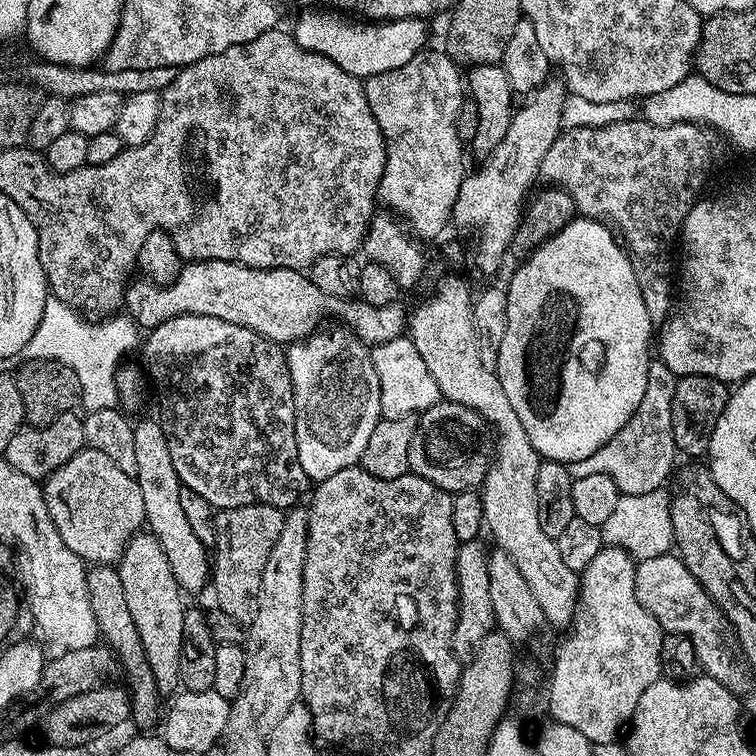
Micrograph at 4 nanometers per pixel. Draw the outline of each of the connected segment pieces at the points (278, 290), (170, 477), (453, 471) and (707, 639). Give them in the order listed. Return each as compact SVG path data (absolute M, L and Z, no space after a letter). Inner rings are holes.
M232 260L185 263L174 282L169 284L133 279L125 287L123 307L130 319L144 330L151 330L179 316L209 316L254 330L259 336L281 346L311 336L317 331L319 324L316 323L323 318L324 312L341 316L344 319L341 321L351 328L352 333L369 346L390 342L406 328L406 312L400 309L399 303L375 308L359 298L342 301L330 294L322 294L322 290L318 290L303 271L294 268L248 268Z
M159 419L136 420L133 423L134 450L138 470L135 478L143 495L147 531L162 542L162 550L166 550L166 559L170 562L170 570L174 570L174 578L181 592L205 591L210 580L210 552L197 536L194 535L190 522L186 522L186 514L182 510L178 470L174 470L174 458L170 458L170 446L166 442L166 434L162 430Z
M441 399L440 403L419 413L414 438L410 442L408 466L411 475L426 478L443 492L455 494L476 490L483 485L493 455L494 433L488 423L472 408Z
M667 554L639 561L634 574L634 590L636 591L638 602L642 602L642 606L646 606L646 610L650 610L650 614L654 614L654 618L660 623L660 627L665 632L686 634L686 638L690 638L690 642L694 642L694 650L698 654L698 662L703 675L713 676L718 682L722 682L722 686L726 686L730 691L737 694L745 691L746 683L744 684L743 678L740 677L741 661L735 651L732 653L724 645L724 628L726 632L724 614L721 612L720 607L706 594L704 587L694 578L694 574L690 574L690 570L686 570L686 566L680 560L679 555Z

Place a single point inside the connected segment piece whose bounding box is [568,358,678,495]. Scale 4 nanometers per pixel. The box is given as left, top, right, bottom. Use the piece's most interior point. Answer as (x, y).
(639, 458)

